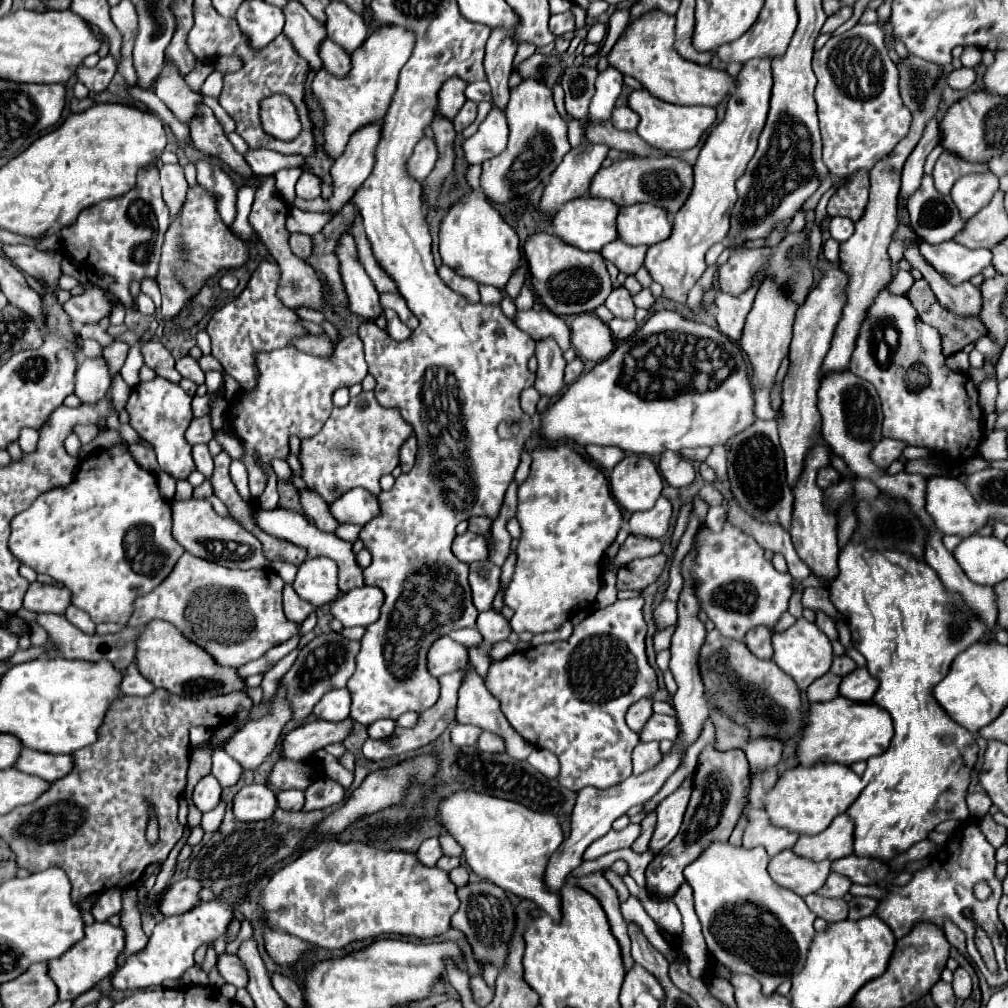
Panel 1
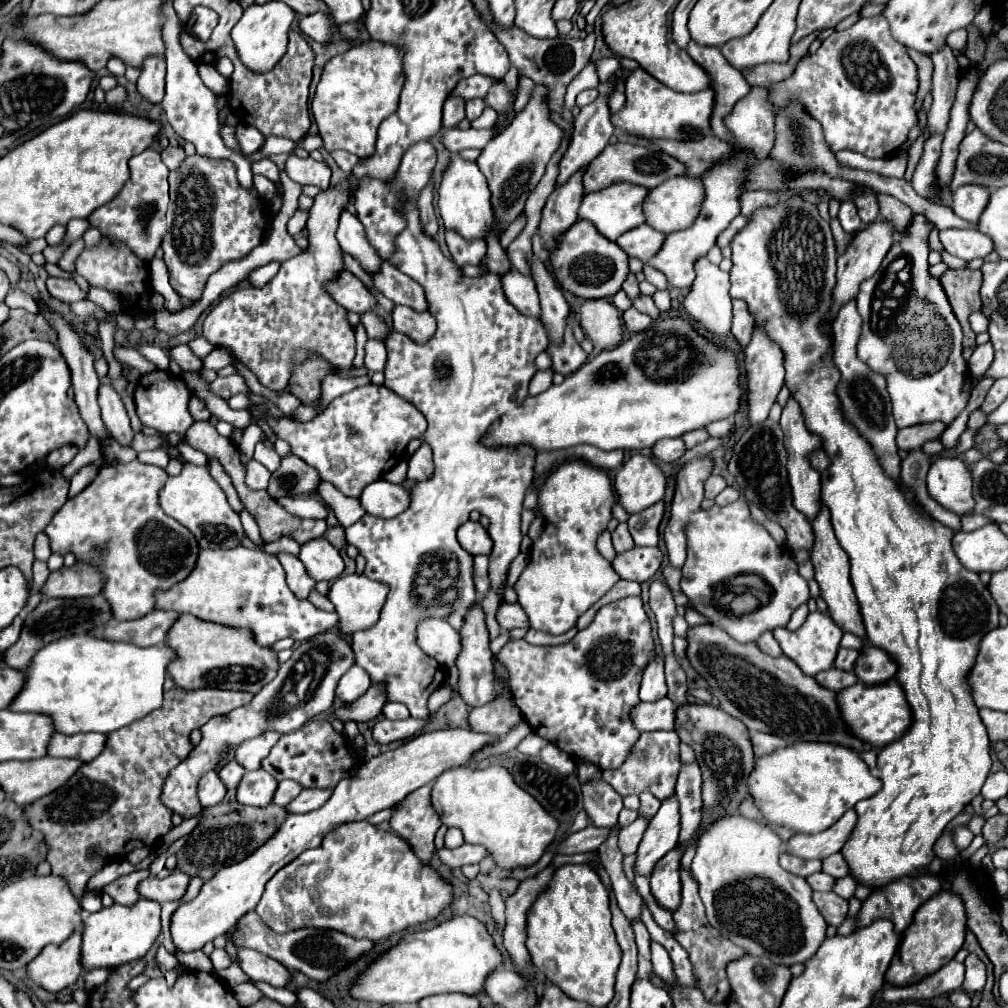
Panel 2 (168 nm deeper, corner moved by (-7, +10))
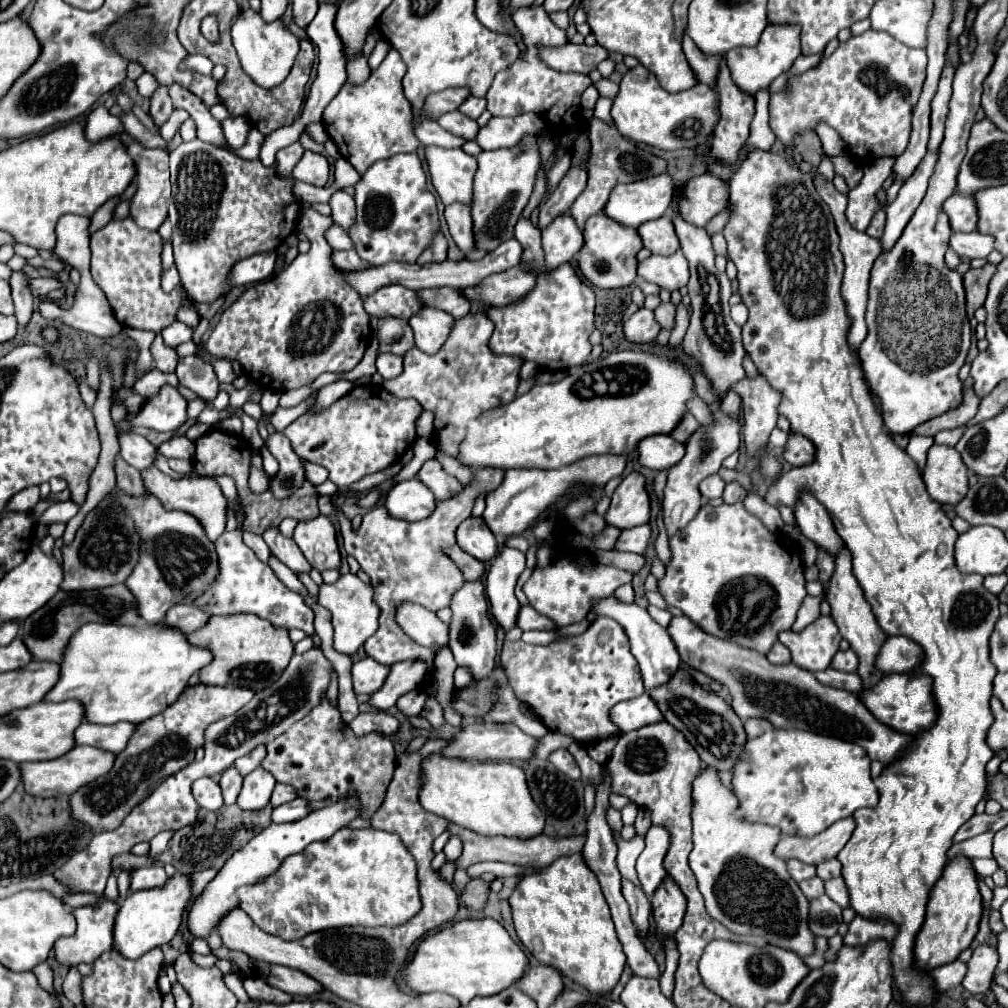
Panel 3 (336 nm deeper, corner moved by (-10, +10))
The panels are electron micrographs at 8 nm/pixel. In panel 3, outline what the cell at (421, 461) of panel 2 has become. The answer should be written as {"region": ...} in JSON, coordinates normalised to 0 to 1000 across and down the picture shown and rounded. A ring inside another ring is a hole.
{"region":[[[428,454],[420,460],[420,464],[416,466],[414,474],[432,490],[434,496],[439,496],[439,494],[447,494],[451,492],[451,488],[457,486],[457,480],[453,478],[451,472],[443,470],[439,466],[439,462],[436,460],[434,454]]]}

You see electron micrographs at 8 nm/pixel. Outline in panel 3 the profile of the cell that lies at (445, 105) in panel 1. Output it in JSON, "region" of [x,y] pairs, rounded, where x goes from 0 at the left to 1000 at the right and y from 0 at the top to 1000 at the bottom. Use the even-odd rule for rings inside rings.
{"region":[[[449,109],[449,111],[443,111],[443,113],[436,115],[434,121],[436,121],[436,125],[441,127],[443,131],[453,133],[453,135],[463,137],[463,139],[471,139],[473,129],[475,129],[473,121],[467,119],[467,117],[463,117],[463,115],[457,113],[455,109]]]}

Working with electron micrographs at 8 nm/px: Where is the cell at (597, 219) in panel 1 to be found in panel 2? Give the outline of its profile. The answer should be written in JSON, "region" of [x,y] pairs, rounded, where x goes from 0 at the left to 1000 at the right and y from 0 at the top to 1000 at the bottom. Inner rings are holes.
{"region":[[[613,181],[607,183],[595,190],[587,190],[583,194],[579,194],[577,204],[573,208],[573,216],[581,216],[585,218],[593,230],[605,238],[611,238],[615,232],[619,232],[621,228],[627,228],[635,222],[641,220],[639,216],[639,196],[643,194],[643,187],[639,185],[631,185],[631,183],[623,183],[623,181]]]}

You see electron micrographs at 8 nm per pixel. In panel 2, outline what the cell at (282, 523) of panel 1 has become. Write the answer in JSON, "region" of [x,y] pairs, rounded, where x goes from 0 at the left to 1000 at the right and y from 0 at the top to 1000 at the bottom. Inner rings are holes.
{"region":[[[329,522],[329,524],[325,524],[323,534],[325,534],[331,542],[335,542],[335,544],[341,544],[341,542],[343,542],[343,536],[341,536],[341,524],[339,524],[339,522]]]}

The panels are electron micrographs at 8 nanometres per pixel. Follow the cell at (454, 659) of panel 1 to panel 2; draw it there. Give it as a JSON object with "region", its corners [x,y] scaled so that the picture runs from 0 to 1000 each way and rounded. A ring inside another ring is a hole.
{"region":[[[421,613],[413,623],[415,641],[438,661],[450,661],[456,647],[456,629],[437,613]]]}

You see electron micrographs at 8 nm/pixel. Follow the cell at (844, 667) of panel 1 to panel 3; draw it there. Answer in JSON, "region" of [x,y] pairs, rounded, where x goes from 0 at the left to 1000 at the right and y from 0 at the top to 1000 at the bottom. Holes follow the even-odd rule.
{"region":[[[832,645],[824,657],[824,663],[828,665],[836,665],[836,667],[850,667],[852,661],[852,653],[846,645]]]}

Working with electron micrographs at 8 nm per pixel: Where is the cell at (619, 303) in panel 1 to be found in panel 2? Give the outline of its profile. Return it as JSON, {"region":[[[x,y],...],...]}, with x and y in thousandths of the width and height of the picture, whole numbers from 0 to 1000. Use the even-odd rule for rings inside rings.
{"region":[[[633,294],[633,296],[629,298],[629,306],[635,308],[635,310],[639,310],[639,312],[643,312],[643,313],[649,315],[649,317],[655,315],[655,308],[651,306],[651,302],[649,302],[649,298],[647,298],[645,294]]]}

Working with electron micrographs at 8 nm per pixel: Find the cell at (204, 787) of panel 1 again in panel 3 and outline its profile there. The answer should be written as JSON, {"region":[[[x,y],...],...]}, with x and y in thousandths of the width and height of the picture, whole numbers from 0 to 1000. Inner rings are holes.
{"region":[[[197,772],[191,776],[191,790],[203,804],[217,804],[221,800],[219,782],[211,772]]]}

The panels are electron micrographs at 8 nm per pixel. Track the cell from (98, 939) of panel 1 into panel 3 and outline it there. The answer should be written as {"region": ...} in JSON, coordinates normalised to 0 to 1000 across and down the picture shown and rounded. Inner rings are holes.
{"region":[[[174,867],[162,881],[128,887],[124,893],[118,895],[118,905],[112,919],[112,942],[118,944],[122,950],[136,952],[144,944],[166,937],[180,917],[180,905],[186,899],[188,891],[189,881],[184,867]]]}

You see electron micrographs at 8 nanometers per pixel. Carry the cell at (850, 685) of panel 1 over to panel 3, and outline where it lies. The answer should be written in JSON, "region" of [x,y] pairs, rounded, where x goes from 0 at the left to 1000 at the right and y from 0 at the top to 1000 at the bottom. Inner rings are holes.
{"region":[[[880,633],[870,649],[868,663],[876,669],[904,667],[916,655],[916,645],[904,639],[902,633]]]}

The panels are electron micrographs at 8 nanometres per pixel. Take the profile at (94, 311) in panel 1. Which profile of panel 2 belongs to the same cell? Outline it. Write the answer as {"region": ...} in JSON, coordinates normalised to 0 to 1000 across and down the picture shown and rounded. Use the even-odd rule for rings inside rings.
{"region":[[[48,276],[46,286],[48,286],[50,294],[54,294],[54,296],[58,296],[62,300],[77,300],[77,298],[83,298],[83,294],[85,294],[77,286],[75,280],[63,278],[63,276]]]}

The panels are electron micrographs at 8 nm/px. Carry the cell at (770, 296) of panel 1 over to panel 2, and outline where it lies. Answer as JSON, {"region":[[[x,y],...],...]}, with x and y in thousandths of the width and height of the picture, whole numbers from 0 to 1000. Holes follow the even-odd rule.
{"region":[[[754,325],[748,327],[746,339],[738,347],[738,367],[740,367],[742,417],[744,417],[744,421],[758,419],[764,411],[766,401],[770,399],[774,385],[778,383],[778,355],[776,355],[776,347],[770,345]]]}

